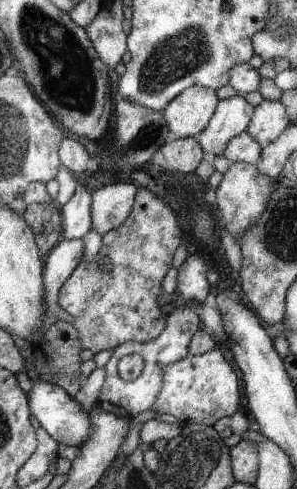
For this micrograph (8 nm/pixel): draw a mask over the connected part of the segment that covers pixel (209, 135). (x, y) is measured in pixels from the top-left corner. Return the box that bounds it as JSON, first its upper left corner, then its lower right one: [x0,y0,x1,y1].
[196,95,254,159]

